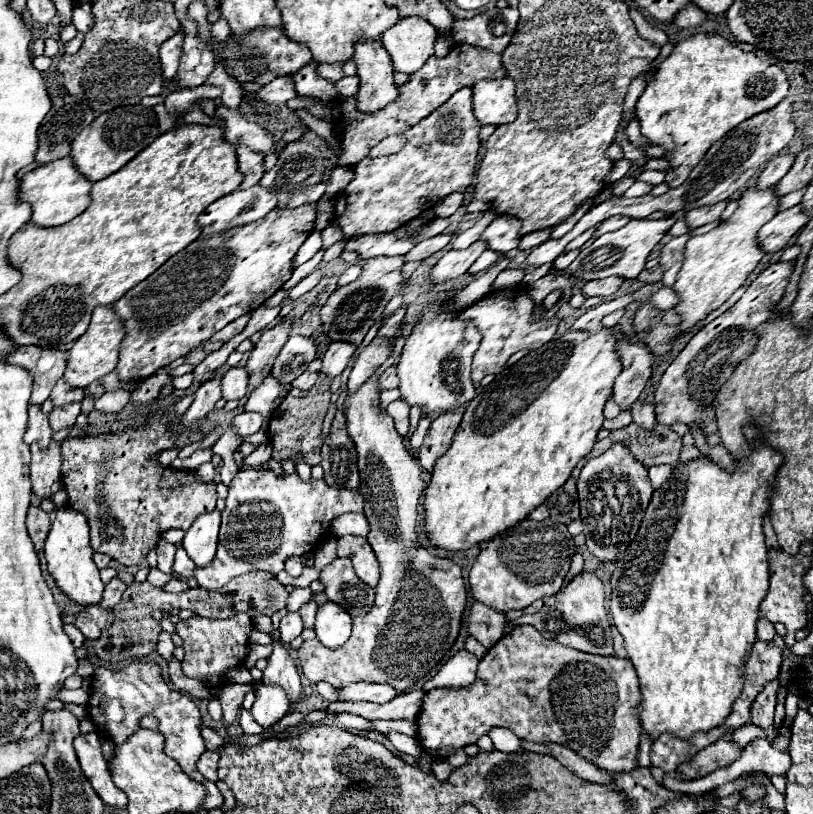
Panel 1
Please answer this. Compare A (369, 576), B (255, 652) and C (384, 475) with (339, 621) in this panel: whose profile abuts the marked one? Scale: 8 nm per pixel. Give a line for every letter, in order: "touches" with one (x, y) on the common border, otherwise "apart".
A: apart
B: apart
C: touches (343, 644)

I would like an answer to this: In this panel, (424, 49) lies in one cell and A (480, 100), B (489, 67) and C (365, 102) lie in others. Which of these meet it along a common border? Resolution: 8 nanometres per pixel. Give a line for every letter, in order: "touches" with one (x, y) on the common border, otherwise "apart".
A: apart
B: touches (421, 66)
C: touches (388, 54)

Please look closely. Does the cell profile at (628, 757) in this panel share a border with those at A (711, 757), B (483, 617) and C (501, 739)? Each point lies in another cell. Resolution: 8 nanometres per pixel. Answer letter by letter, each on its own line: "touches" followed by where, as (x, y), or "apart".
A: apart
B: touches (496, 643)
C: touches (505, 727)

